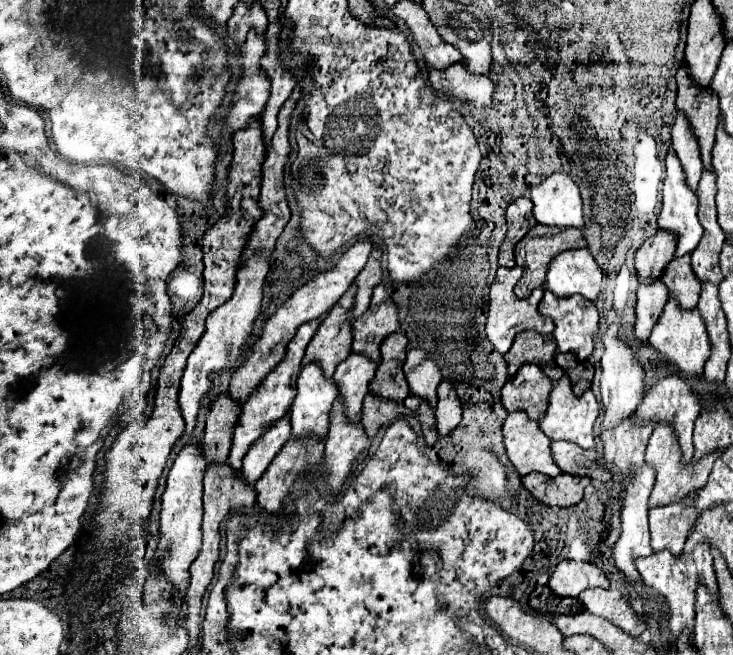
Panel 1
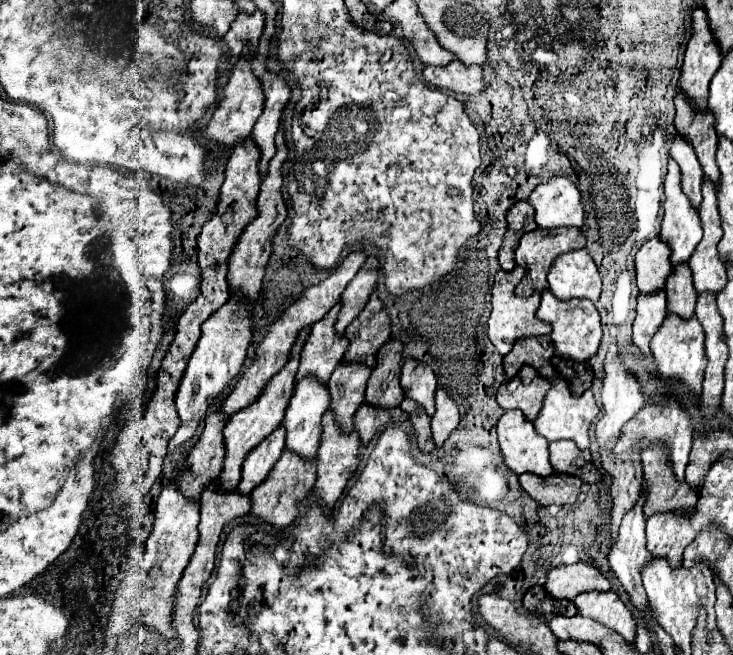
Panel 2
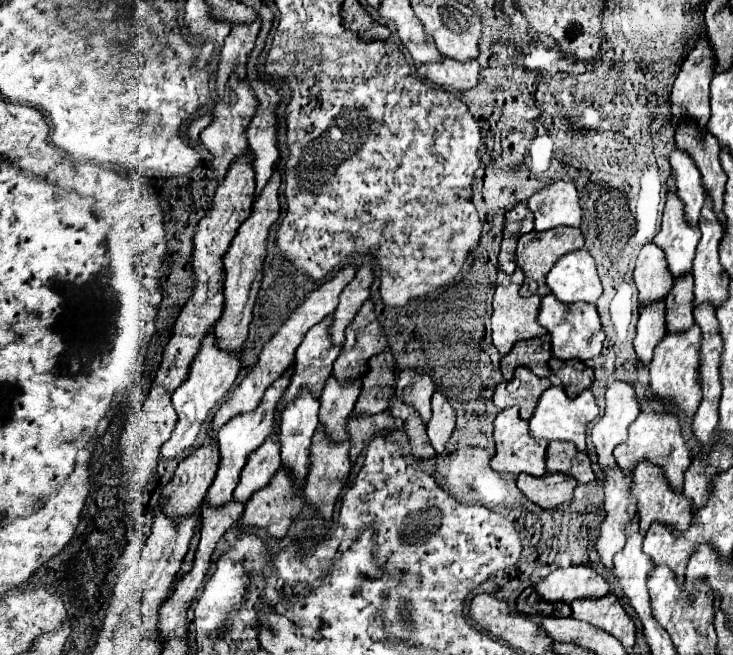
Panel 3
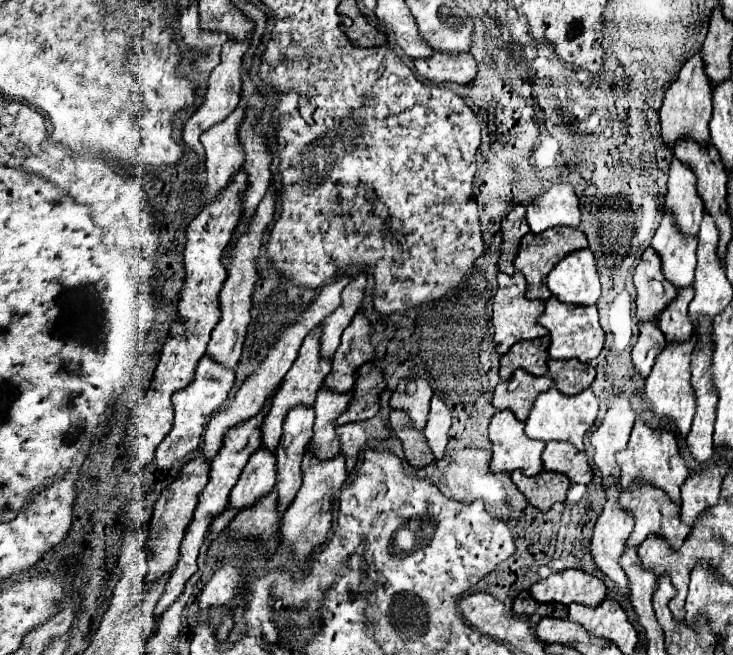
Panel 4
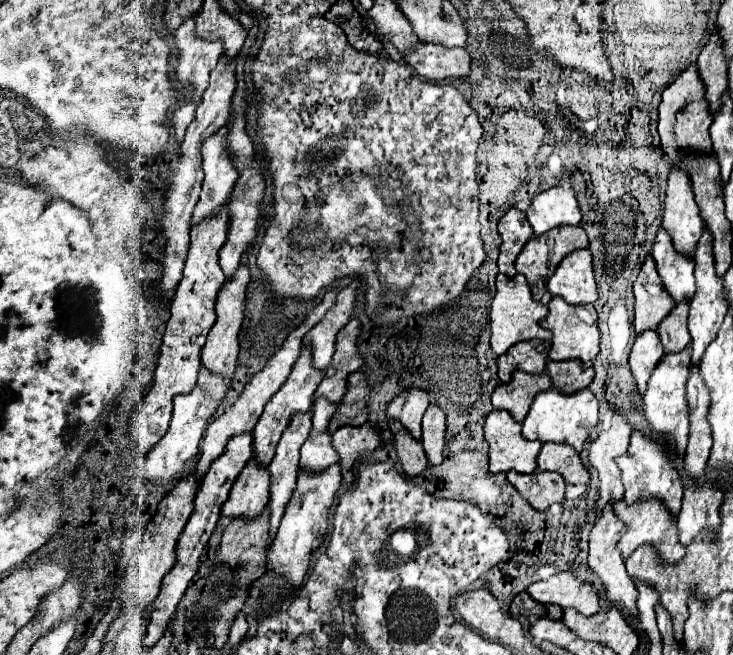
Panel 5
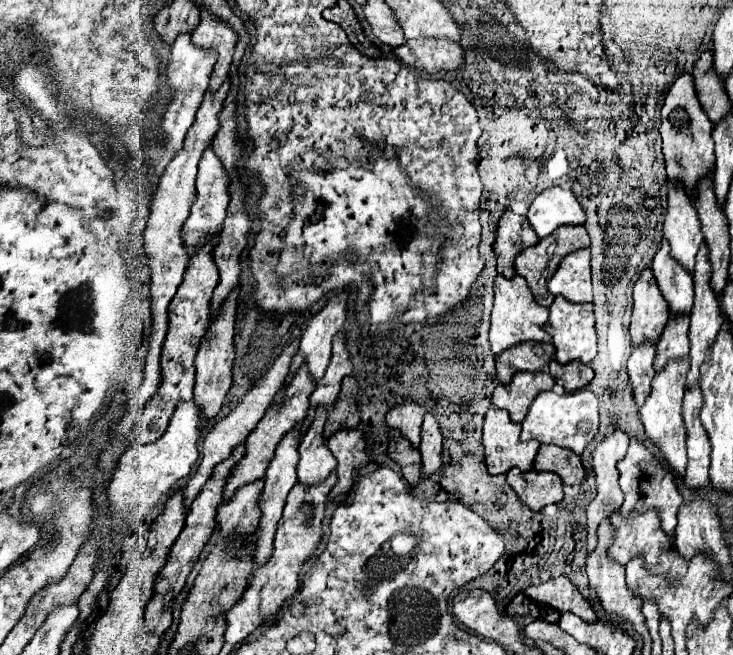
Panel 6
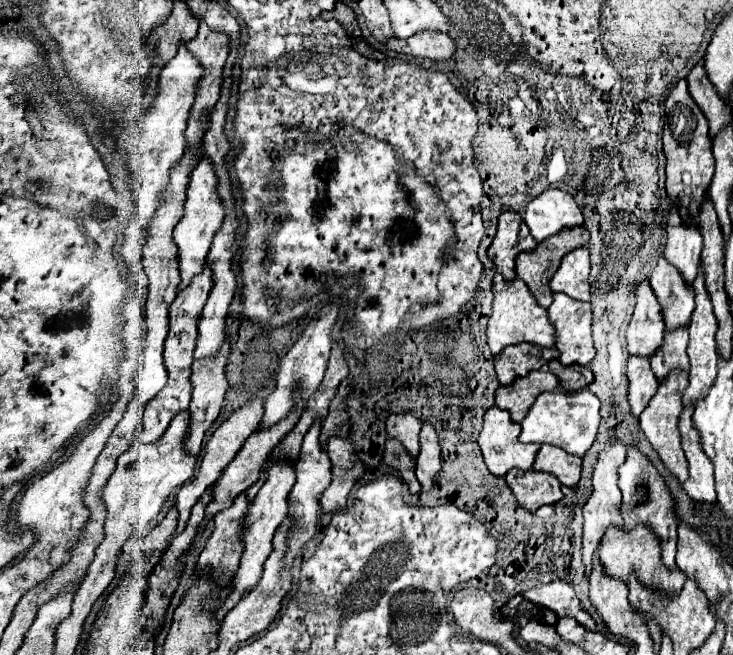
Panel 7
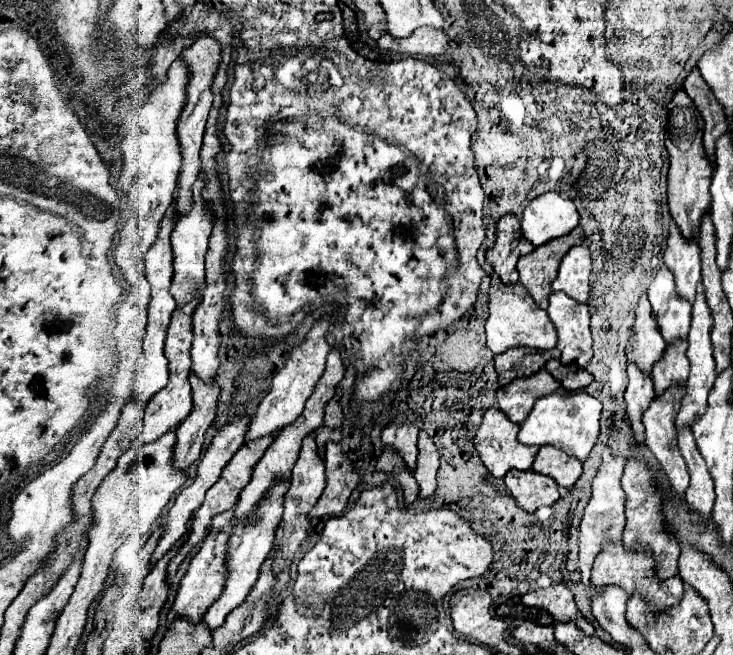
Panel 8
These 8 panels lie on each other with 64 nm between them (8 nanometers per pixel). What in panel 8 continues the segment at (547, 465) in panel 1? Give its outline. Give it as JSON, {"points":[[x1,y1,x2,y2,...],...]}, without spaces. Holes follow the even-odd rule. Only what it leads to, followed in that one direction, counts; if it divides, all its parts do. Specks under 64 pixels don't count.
{"points":[[490,408,488,412,484,412,484,420,476,432,476,438,474,438,474,446,484,462,484,466,488,468,488,472,496,478,502,478,508,470,516,468,516,470,528,470,534,460,536,460,536,454,538,454,538,448,534,446,522,446,518,440,516,440,516,434,518,434,518,424,510,422,506,418,504,412,500,412,498,408]]}

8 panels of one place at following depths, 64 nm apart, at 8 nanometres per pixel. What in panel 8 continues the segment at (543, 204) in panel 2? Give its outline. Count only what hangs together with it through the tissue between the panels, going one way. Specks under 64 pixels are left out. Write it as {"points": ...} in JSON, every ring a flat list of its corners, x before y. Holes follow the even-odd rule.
{"points":[[546,192,538,198,534,198,526,208,524,208,524,216,522,216,522,232,524,238,528,242,532,242,534,246,542,246,544,242,564,236,568,232,572,232,578,226,578,212,572,200,562,198,558,192]]}

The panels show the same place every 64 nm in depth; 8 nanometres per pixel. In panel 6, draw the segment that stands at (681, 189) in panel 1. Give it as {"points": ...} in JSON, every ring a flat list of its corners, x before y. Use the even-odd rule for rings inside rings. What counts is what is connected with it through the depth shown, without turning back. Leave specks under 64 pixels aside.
{"points":[[662,240,662,246,654,256,652,272,664,300,668,302,670,318,678,318,690,314,694,304,694,286,692,276,678,262,674,262,668,252,668,242]]}

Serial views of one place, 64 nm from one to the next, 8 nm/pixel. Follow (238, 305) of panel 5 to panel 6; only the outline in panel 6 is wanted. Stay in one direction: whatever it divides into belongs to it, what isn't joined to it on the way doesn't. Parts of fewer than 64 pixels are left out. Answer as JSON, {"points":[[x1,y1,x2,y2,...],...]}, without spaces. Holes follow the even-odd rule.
{"points":[[238,288,228,296,224,302,224,310,220,314,220,320,216,320,206,334,206,342,200,346,194,366,196,366,196,386,194,386,194,402,202,414,202,426,206,426,222,408,224,396,230,390,232,382,232,360,234,360,234,314,236,314,236,298]]}

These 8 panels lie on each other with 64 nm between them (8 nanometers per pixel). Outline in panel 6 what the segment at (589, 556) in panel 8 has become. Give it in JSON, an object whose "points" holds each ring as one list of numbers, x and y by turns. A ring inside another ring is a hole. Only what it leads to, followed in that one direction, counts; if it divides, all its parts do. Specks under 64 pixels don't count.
{"points":[[614,430,610,436,606,436,604,442,600,442,596,446,596,450,592,452,592,470,596,474,596,498,588,504,586,508,586,516,588,516,588,536,586,536,586,546,588,546,588,554,592,552,592,548,596,546,596,530,598,530,598,524,608,520,620,506,622,506,622,500,624,500,624,494,618,486,618,470,616,470,616,464,626,456,626,450,628,450,628,436,626,432,622,430]]}

